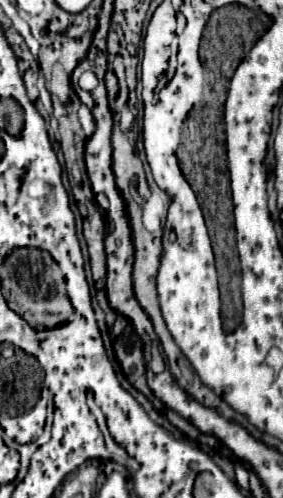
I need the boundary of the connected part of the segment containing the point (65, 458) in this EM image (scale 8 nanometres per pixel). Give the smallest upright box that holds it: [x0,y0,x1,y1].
[27,408,111,480]

